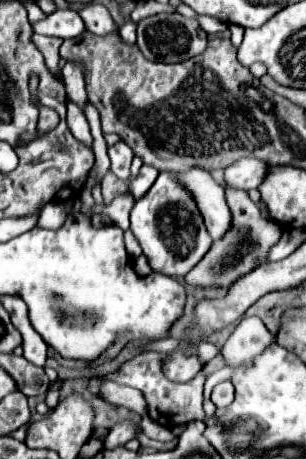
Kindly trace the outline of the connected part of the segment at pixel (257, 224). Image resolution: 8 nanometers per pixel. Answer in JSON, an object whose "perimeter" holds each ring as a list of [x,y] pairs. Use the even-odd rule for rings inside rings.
{"perimeter":[[[225,188],[225,198],[227,198],[227,204],[231,210],[231,230],[233,232],[227,232],[227,236],[223,236],[211,244],[211,248],[203,256],[203,260],[199,260],[199,264],[195,264],[195,268],[185,276],[185,284],[189,284],[189,286],[229,288],[233,282],[247,276],[261,264],[265,264],[271,246],[277,244],[277,240],[281,238],[281,226],[277,222],[269,222],[269,220],[261,218],[259,206],[249,200],[247,192]]]}

